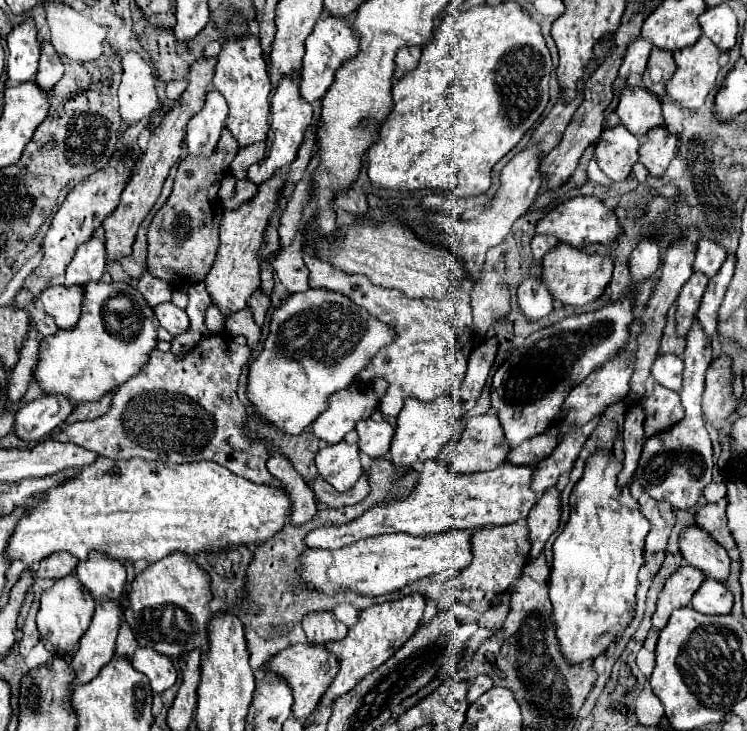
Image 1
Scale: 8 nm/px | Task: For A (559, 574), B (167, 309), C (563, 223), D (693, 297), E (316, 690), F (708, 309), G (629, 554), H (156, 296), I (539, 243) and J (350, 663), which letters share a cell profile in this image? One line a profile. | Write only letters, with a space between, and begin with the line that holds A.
A G
B
C
D
E
F
H
I
J

